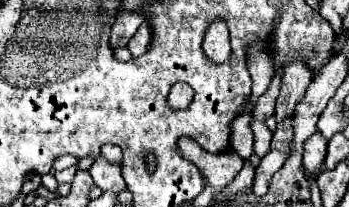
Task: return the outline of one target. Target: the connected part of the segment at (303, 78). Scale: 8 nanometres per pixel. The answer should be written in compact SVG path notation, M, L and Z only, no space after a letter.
M290 64L290 68L282 72L282 88L280 88L280 96L276 100L276 112L274 112L276 122L282 122L294 116L294 108L306 94L310 80L312 80L310 72L306 72L306 68L302 68L300 64Z

